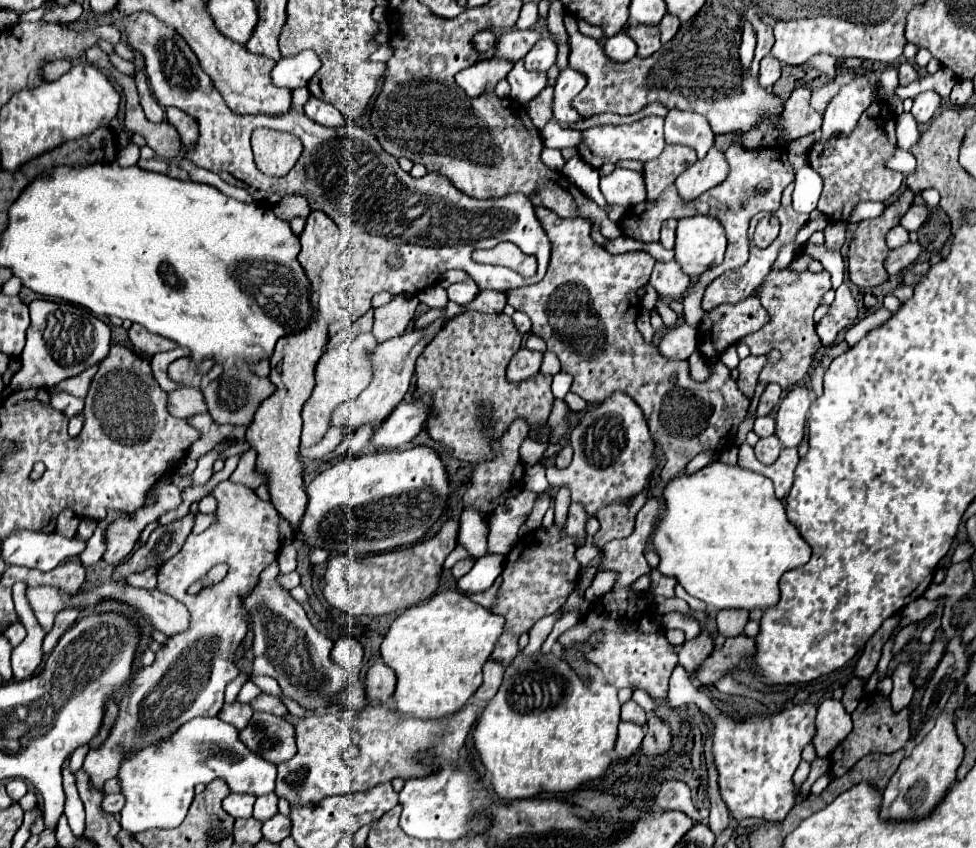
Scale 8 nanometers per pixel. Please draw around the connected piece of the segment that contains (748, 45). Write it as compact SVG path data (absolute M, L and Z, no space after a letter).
M747 22L745 28L743 28L743 42L741 42L741 62L745 68L749 68L751 60L753 60L753 50L755 50L755 30L753 26Z

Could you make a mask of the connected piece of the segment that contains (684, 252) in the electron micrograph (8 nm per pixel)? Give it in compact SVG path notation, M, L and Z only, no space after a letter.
M689 216L681 218L677 224L677 244L675 244L675 260L681 264L685 274L703 274L709 266L717 266L724 259L727 238L723 226L717 218L711 216Z

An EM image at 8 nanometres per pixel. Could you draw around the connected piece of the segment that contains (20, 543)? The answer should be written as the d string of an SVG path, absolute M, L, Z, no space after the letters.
M19 528L1 540L1 558L7 566L25 566L49 572L79 554L83 548L85 542L81 538L69 540L55 532L45 534Z

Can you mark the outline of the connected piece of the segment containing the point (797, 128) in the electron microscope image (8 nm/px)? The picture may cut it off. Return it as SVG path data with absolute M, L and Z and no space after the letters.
M799 86L785 102L781 126L787 138L795 140L795 138L813 134L821 128L823 116L809 106L809 98L811 98L811 90L807 86Z

